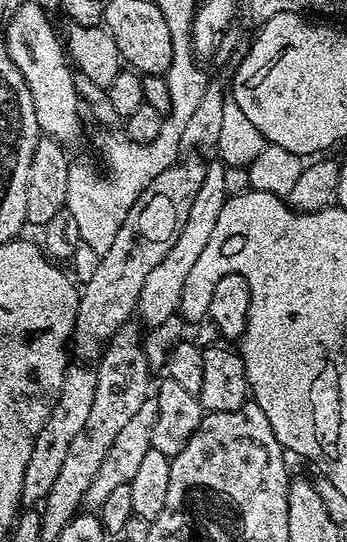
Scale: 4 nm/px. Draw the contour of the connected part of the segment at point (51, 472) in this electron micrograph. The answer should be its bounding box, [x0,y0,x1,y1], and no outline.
[21,363,97,507]

